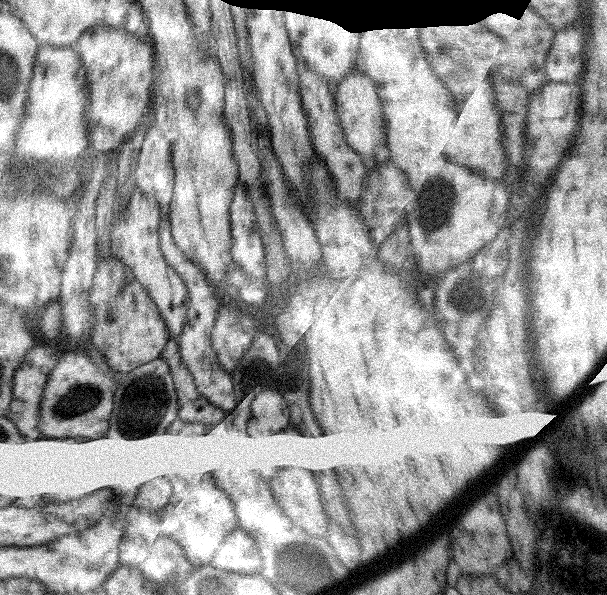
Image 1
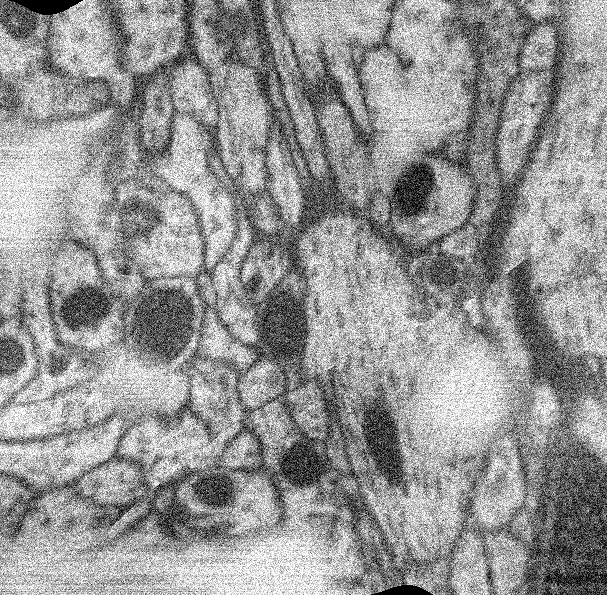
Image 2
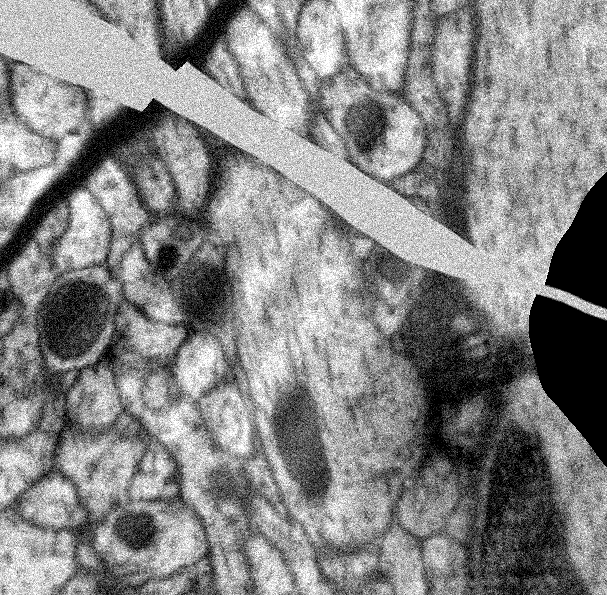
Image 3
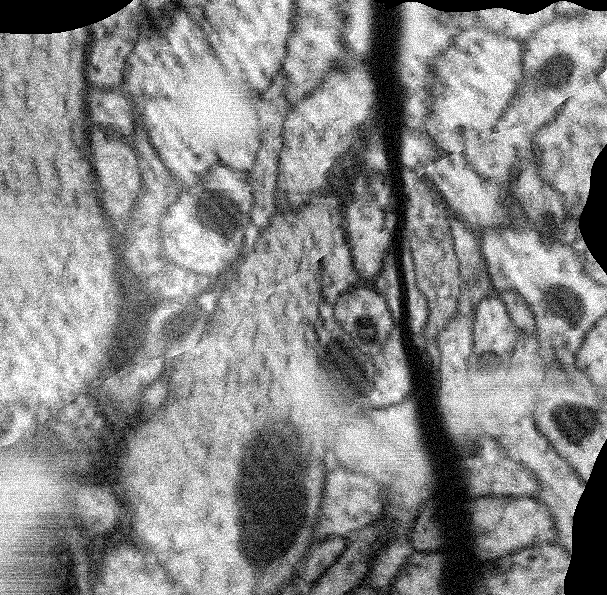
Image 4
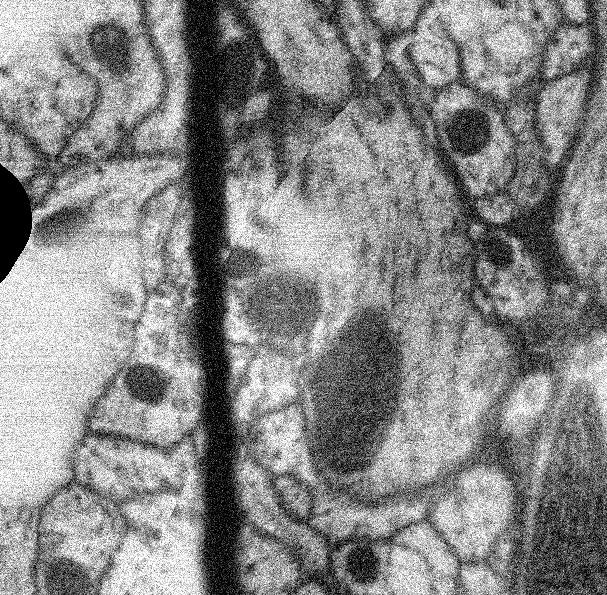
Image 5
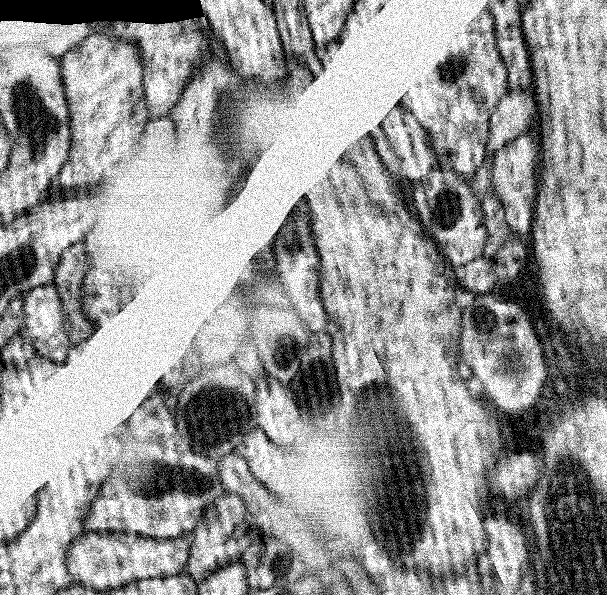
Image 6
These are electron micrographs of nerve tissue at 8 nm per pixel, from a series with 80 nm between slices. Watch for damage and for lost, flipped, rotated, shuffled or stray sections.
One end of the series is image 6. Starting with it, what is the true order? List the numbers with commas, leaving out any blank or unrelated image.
6, 5, 4, 3, 2, 1

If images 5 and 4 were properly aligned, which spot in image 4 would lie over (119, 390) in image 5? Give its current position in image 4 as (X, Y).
(488, 450)

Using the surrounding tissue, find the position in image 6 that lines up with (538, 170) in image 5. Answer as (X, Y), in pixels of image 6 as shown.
(508, 237)

